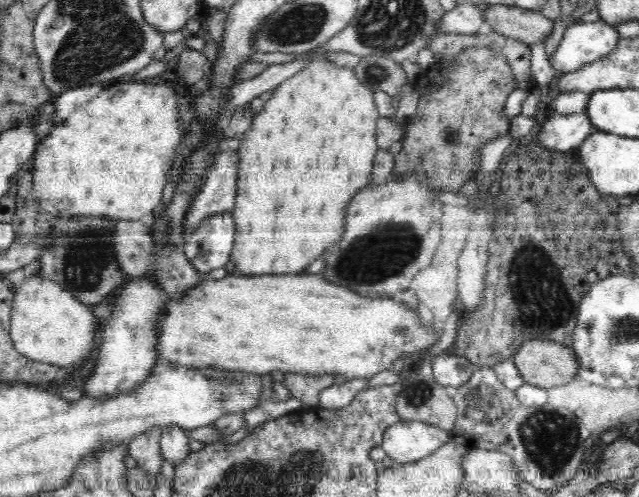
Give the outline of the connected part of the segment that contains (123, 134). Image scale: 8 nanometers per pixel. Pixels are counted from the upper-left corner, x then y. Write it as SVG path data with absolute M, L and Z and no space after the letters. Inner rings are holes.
M127 79L119 80L109 85L105 90L101 90L93 99L90 99L87 103L78 106L71 115L65 118L65 123L55 127L49 137L43 139L43 143L39 145L37 149L37 155L35 155L35 171L32 173L33 177L33 194L35 194L36 201L39 201L41 209L45 210L48 214L59 214L64 218L79 217L82 215L99 216L103 218L111 218L112 220L147 220L152 211L155 211L155 207L161 203L161 197L163 197L163 191L167 187L167 173L169 169L173 171L173 159L175 159L175 153L183 141L183 135L185 135L185 127L183 127L183 121L179 116L179 97L173 87L167 87L167 85L150 85L143 82L131 82ZM66 200L69 203L67 209L59 211L57 208L57 202Z

